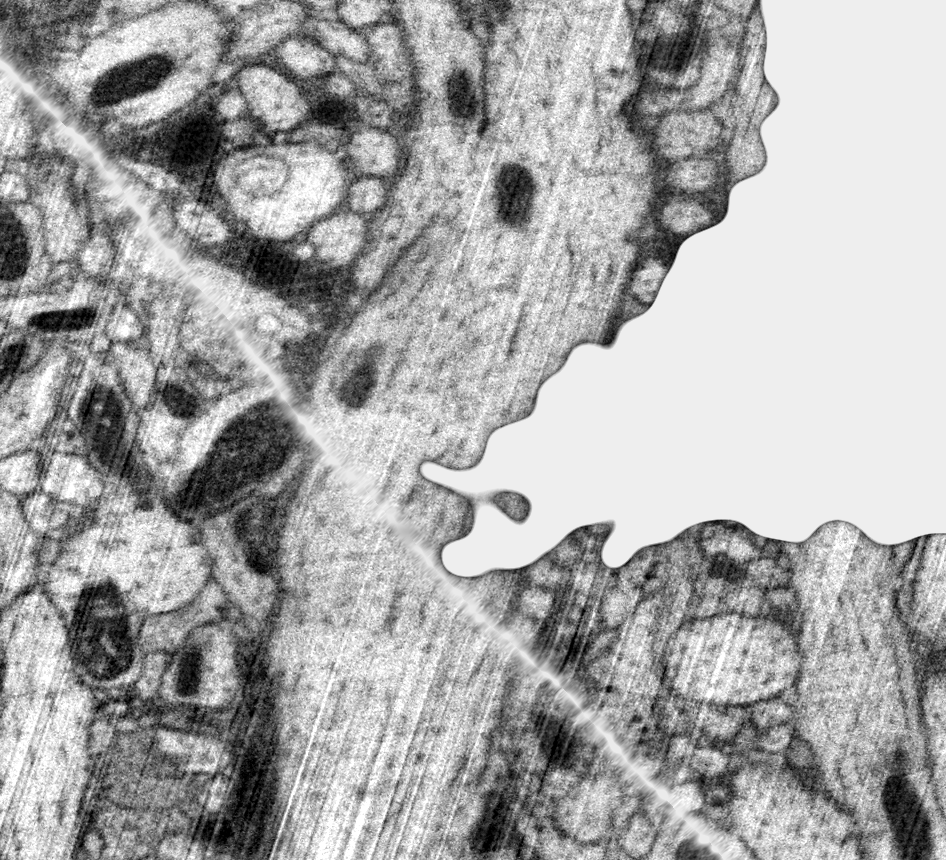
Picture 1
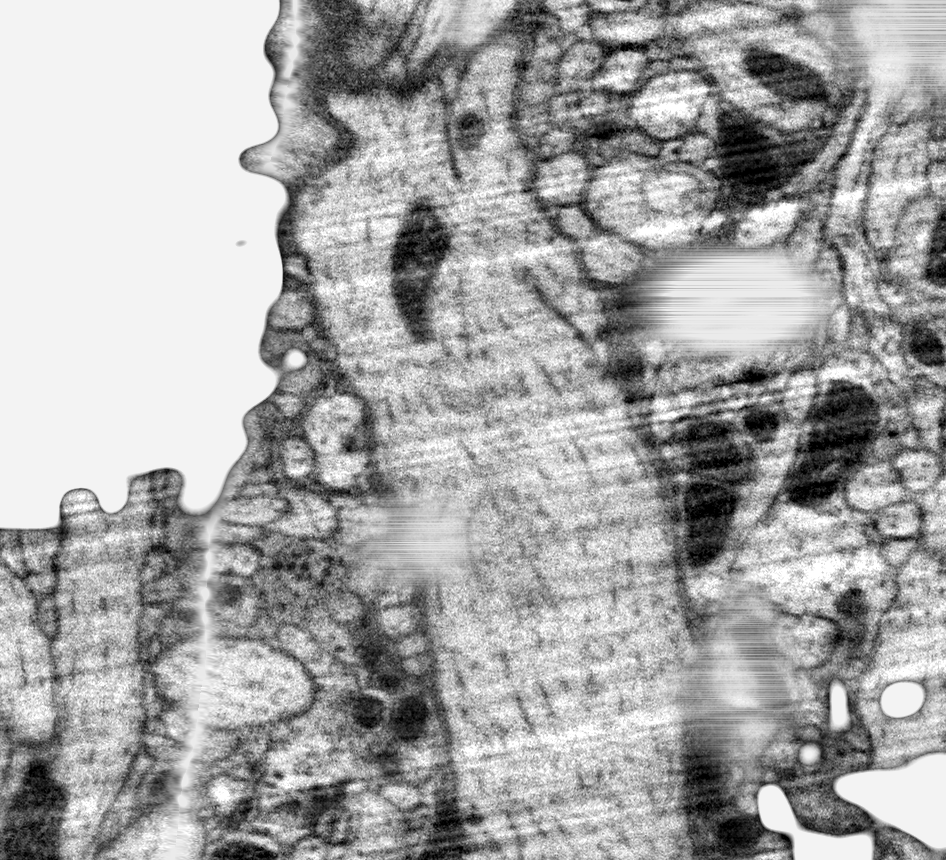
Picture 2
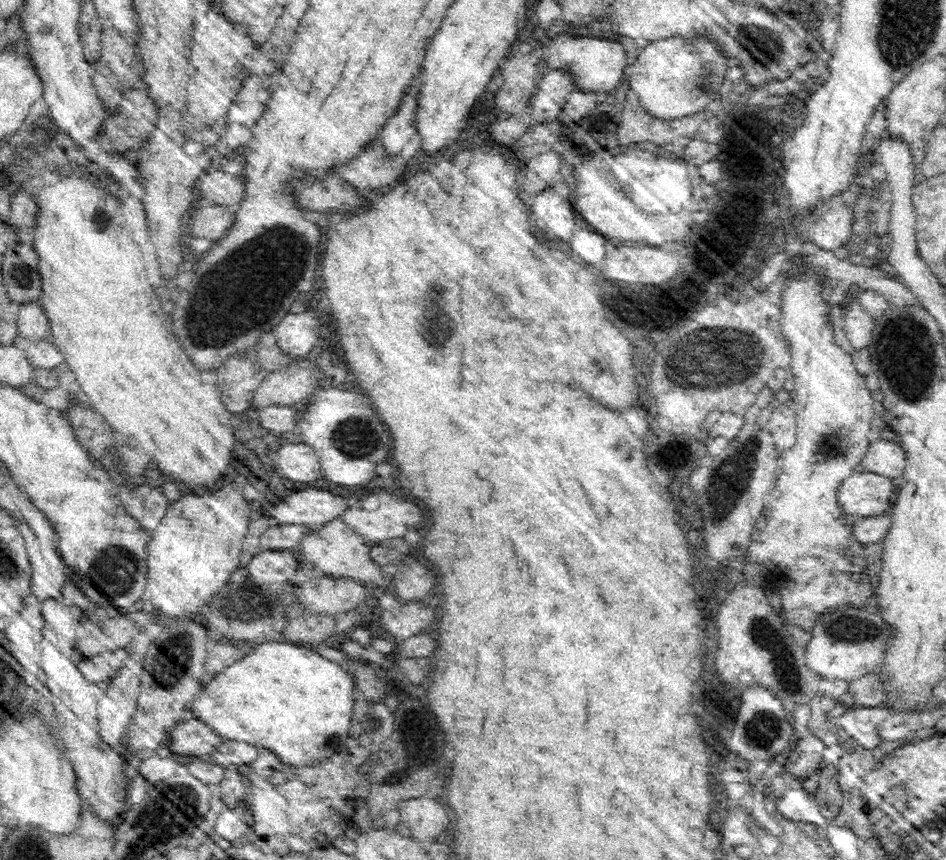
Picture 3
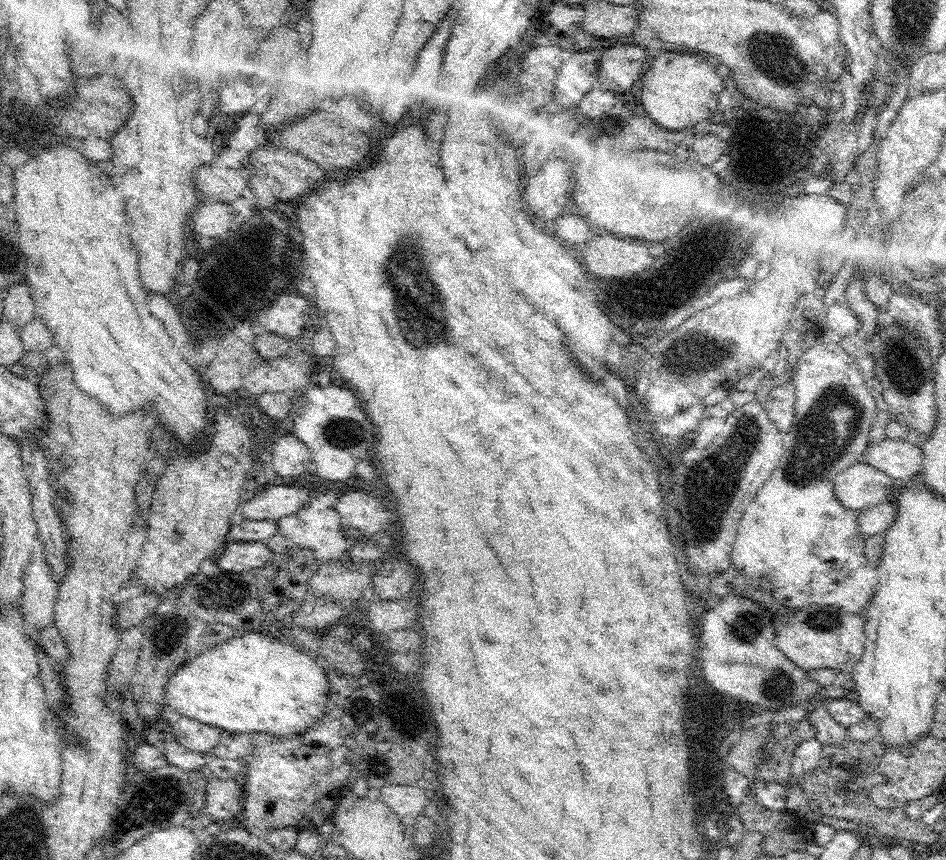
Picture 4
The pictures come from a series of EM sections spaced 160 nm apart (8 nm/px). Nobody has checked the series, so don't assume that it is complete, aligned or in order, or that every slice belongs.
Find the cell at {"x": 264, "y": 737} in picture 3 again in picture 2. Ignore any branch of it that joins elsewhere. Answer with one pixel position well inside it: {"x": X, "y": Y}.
{"x": 242, "y": 684}

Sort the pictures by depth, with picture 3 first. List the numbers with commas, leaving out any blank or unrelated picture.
3, 4, 2, 1

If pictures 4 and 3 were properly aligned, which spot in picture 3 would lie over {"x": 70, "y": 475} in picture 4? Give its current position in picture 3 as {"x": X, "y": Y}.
{"x": 79, "y": 477}

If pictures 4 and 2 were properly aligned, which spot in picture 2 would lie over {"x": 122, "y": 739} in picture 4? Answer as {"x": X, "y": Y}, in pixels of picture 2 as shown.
{"x": 132, "y": 734}

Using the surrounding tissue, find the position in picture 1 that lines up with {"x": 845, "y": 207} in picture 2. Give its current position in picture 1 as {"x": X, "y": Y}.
{"x": 106, "y": 206}

